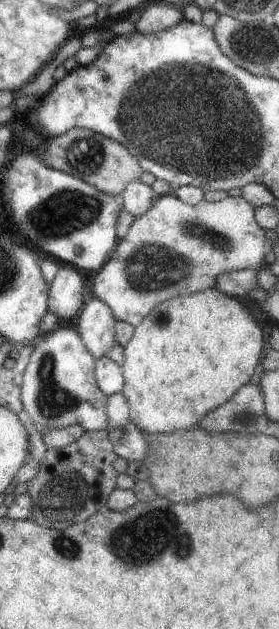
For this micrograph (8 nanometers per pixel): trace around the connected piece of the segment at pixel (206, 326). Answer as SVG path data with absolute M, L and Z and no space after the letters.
M214 287L158 304L133 327L128 343L123 345L123 384L119 392L128 404L129 420L147 434L169 434L197 426L206 419L205 413L228 401L240 386L254 379L252 373L262 345L262 334L252 314L236 298Z

